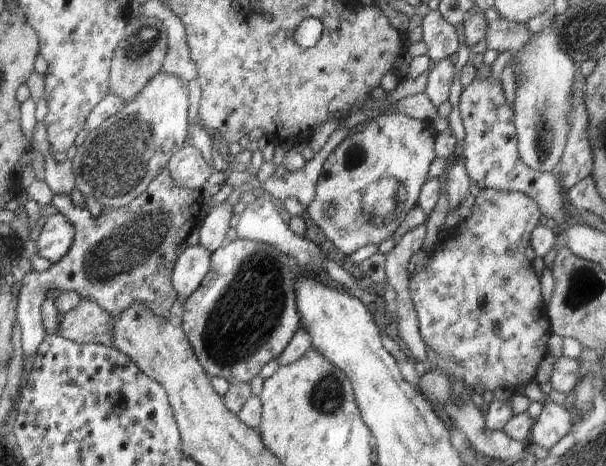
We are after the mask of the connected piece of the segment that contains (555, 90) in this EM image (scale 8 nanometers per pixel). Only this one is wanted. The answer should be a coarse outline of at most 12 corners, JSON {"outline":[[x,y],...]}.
{"outline":[[554,24],[512,58],[520,159],[555,171],[578,65]]}

